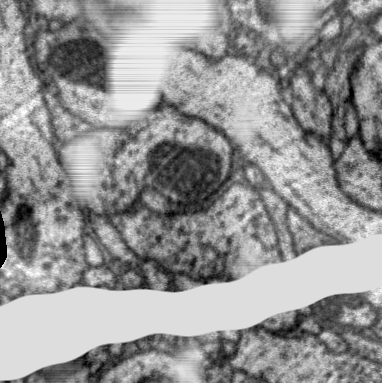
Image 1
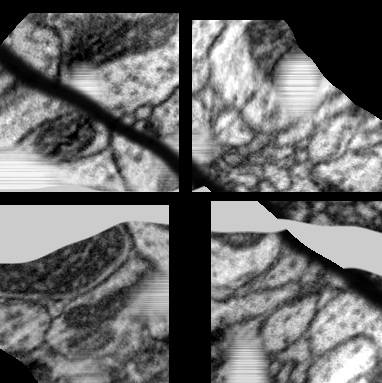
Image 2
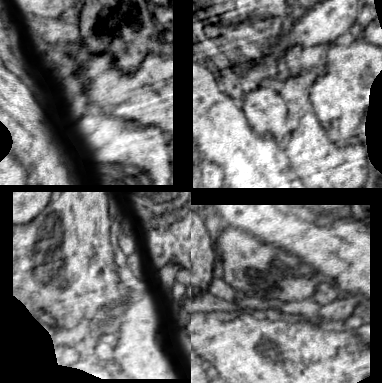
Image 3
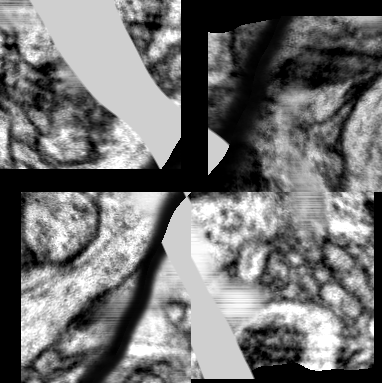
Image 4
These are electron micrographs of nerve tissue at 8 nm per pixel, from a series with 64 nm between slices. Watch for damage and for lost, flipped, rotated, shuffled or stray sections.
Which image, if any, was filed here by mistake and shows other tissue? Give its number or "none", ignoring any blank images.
none

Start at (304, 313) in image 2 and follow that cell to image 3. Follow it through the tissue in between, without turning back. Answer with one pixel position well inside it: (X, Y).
(263, 108)

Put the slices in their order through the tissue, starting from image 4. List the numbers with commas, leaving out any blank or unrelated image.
4, 1, 3, 2

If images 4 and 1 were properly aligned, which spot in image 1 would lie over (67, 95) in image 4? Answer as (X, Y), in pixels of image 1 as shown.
(299, 45)

